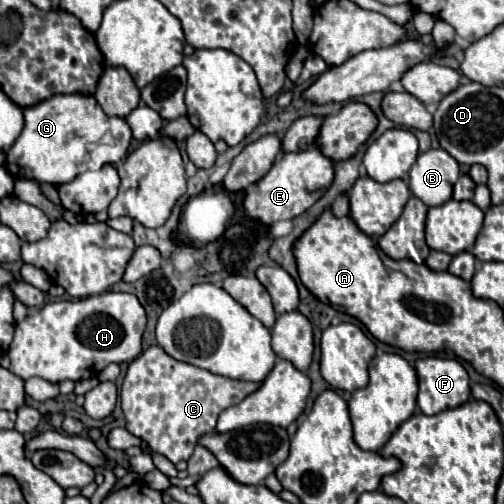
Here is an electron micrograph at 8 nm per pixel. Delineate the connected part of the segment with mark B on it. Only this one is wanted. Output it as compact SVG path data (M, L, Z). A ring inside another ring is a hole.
M429 149L411 167L409 189L427 207L443 205L451 199L457 179L459 163L445 149Z

